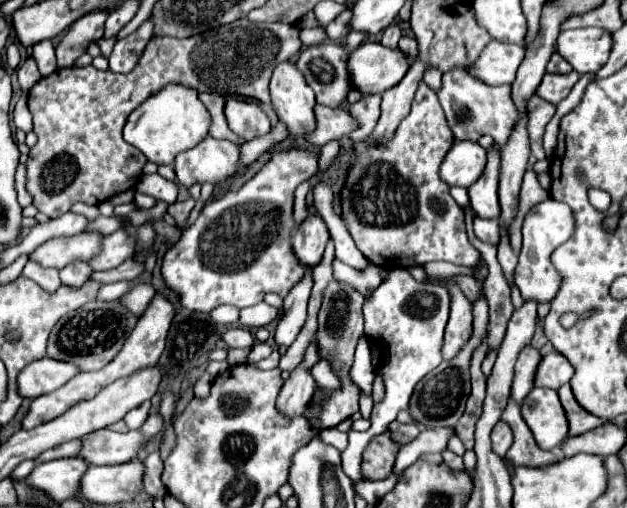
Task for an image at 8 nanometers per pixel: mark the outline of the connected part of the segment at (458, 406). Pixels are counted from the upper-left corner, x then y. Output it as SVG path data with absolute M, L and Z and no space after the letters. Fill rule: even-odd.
M479 296L473 302L473 336L467 342L467 346L461 350L461 354L451 360L451 362L441 362L433 372L429 372L413 390L413 396L409 400L409 414L413 416L413 420L417 424L455 424L465 410L465 400L471 392L471 384L469 384L469 360L471 360L471 352L475 350L475 346L479 346L479 342L485 338L483 334L487 332L487 300L485 296Z

